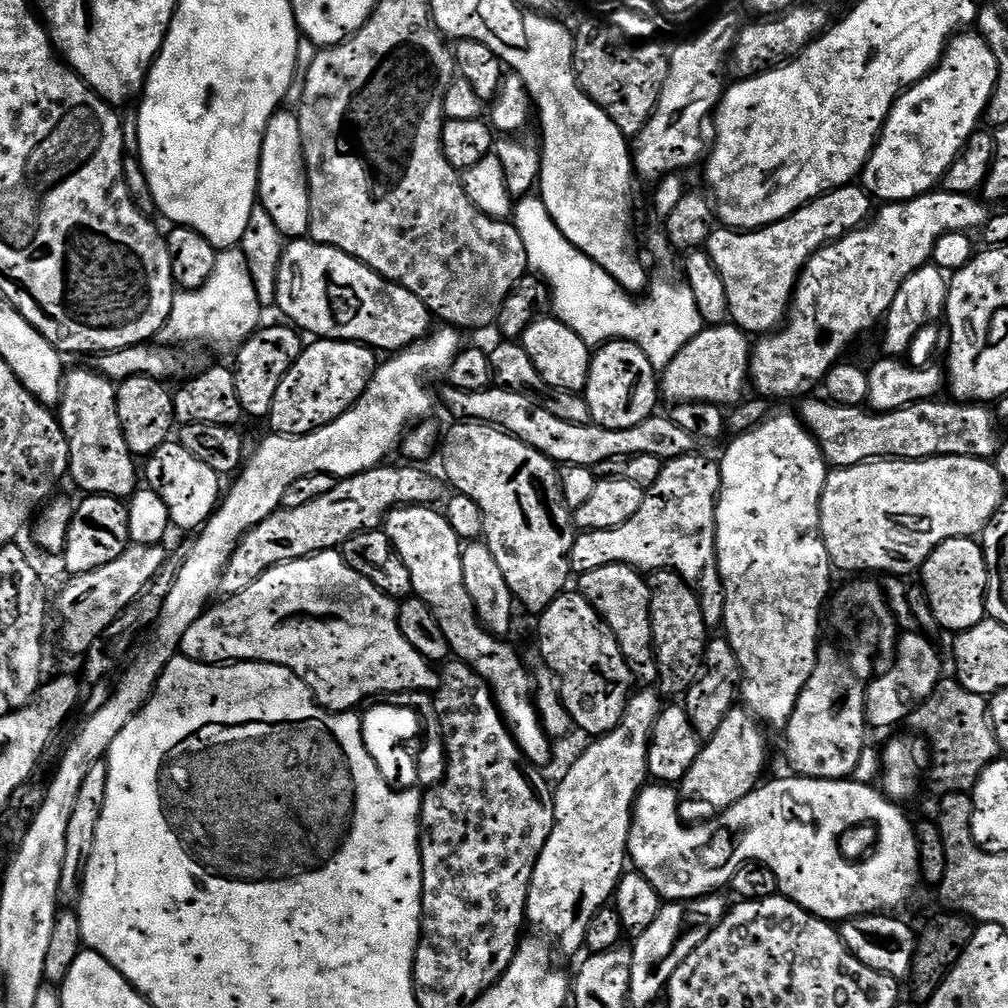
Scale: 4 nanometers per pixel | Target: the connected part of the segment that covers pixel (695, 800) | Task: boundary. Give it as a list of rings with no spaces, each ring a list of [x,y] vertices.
[[[737,706],[730,710],[730,714],[726,714],[722,726],[718,726],[718,734],[714,734],[701,747],[694,766],[690,766],[690,770],[683,778],[680,802],[681,820],[685,822],[710,820],[713,816],[725,812],[730,806],[734,806],[734,802],[746,798],[746,794],[750,794],[758,787],[762,780],[760,775],[763,774],[764,767],[768,764],[768,740],[764,737],[763,730],[765,731],[761,721],[757,720],[747,707]]]

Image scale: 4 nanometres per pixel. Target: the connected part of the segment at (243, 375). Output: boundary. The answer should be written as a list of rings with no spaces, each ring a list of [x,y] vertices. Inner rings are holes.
[[[287,323],[272,324],[261,327],[252,333],[243,344],[239,345],[234,363],[236,385],[238,386],[238,402],[242,402],[244,416],[253,416],[263,421],[274,406],[274,394],[278,394],[278,386],[282,386],[282,378],[296,365],[296,360],[304,351],[306,344],[301,333]]]

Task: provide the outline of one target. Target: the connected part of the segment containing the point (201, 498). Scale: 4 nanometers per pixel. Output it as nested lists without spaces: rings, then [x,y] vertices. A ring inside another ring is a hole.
[[[179,442],[163,444],[153,456],[147,457],[146,464],[148,464],[147,487],[153,488],[158,498],[166,502],[166,510],[170,514],[172,524],[175,527],[193,530],[203,528],[222,500],[221,473],[210,470],[206,462],[194,458],[194,454],[190,454],[190,450],[186,450],[186,446]]]

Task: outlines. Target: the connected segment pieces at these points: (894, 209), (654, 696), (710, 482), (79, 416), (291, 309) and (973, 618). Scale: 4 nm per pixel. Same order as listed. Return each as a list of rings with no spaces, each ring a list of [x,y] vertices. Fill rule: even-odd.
[[[933,190],[913,200],[888,202],[884,208],[871,217],[869,223],[848,232],[840,240],[825,244],[804,263],[800,279],[796,282],[796,291],[792,293],[792,307],[786,317],[786,323],[755,341],[750,365],[750,384],[757,388],[764,398],[788,400],[791,396],[803,397],[812,387],[819,385],[828,371],[841,363],[844,351],[859,338],[863,332],[879,325],[885,319],[894,302],[894,294],[919,268],[925,267],[932,259],[934,242],[942,234],[966,232],[969,234],[983,229],[990,215],[989,205],[975,195],[954,194],[943,190]]]
[[[633,691],[628,698],[622,722],[618,722],[618,726],[604,736],[593,739],[592,745],[569,766],[560,785],[555,785],[556,825],[530,878],[526,920],[541,932],[537,932],[541,937],[547,938],[557,949],[560,947],[568,956],[585,947],[584,939],[590,926],[590,918],[594,918],[594,914],[613,899],[618,882],[626,871],[626,861],[629,859],[628,839],[632,833],[632,809],[636,807],[636,797],[650,780],[648,743],[652,737],[654,722],[658,722],[661,707],[662,696],[659,691]]]
[[[700,455],[679,456],[667,461],[658,482],[647,489],[638,514],[614,530],[581,531],[568,561],[572,563],[573,573],[577,577],[586,575],[590,570],[598,570],[598,566],[611,564],[628,564],[644,574],[657,570],[676,572],[698,590],[706,626],[716,630],[724,623],[724,584],[720,580],[720,563],[716,561],[716,502],[720,499],[720,465],[715,459],[707,460]]]
[[[76,368],[73,372],[71,369],[65,375],[62,399],[58,405],[58,419],[70,450],[68,476],[81,488],[81,493],[128,498],[138,488],[138,460],[126,446],[122,422],[118,422],[117,385],[101,372],[88,368]]]
[[[296,238],[285,247],[282,266],[278,266],[278,290],[275,307],[285,321],[291,322],[301,333],[313,332],[313,337],[326,340],[350,340],[353,344],[367,344],[384,354],[403,352],[425,339],[434,324],[434,317],[425,304],[401,284],[394,284],[379,276],[350,254],[325,244],[315,244],[311,238]]]
[[[975,539],[947,540],[932,551],[922,569],[922,587],[928,593],[934,618],[941,629],[949,628],[952,634],[959,634],[968,628],[978,626],[985,619],[984,597],[988,595],[988,567],[984,561],[984,549]]]

